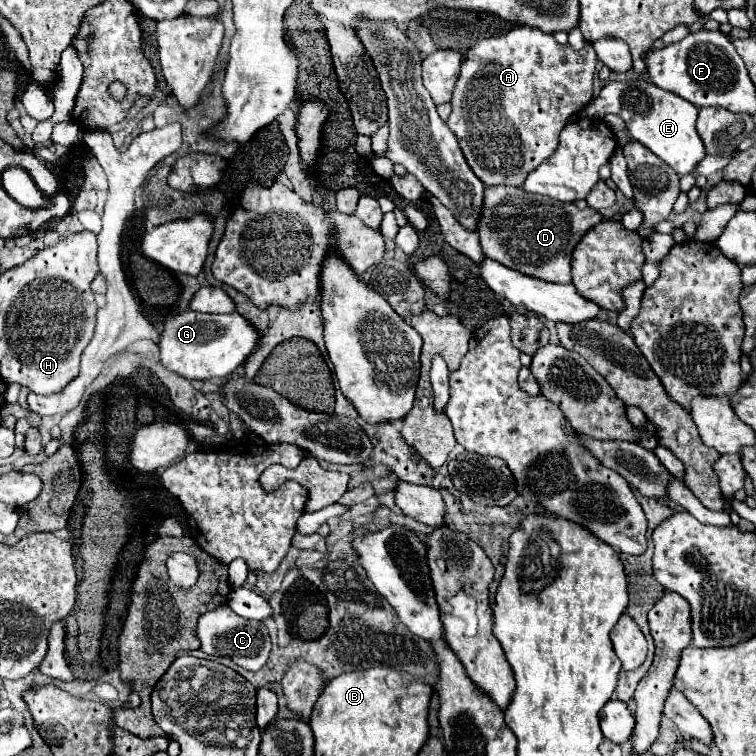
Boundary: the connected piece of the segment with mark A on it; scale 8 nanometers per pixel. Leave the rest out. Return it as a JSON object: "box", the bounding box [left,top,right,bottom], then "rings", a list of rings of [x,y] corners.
{"box":[446,26,596,186],"rings":[[[512,26],[506,34],[478,40],[466,54],[462,62],[462,72],[452,94],[452,114],[446,126],[454,132],[460,142],[462,154],[472,168],[472,172],[488,184],[524,186],[524,178],[538,164],[542,164],[558,146],[558,134],[566,120],[590,104],[594,94],[594,70],[596,54],[590,44],[582,50],[574,50],[568,44],[558,44],[554,36],[530,28]]]}

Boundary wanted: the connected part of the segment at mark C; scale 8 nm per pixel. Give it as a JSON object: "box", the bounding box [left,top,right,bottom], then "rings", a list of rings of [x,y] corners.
{"box":[196,606,270,670],"rings":[[[218,606],[200,616],[196,634],[200,638],[200,650],[208,656],[226,656],[246,670],[260,670],[270,656],[270,634],[264,622],[246,620],[230,610],[230,606]]]}

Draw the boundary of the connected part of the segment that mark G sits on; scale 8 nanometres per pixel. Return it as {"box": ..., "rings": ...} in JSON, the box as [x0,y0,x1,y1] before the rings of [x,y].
{"box":[160,310,260,378],"rings":[[[184,310],[184,314],[174,314],[166,318],[164,330],[160,332],[160,362],[164,368],[188,378],[224,378],[234,374],[234,370],[258,348],[260,336],[240,314],[200,314]]]}

